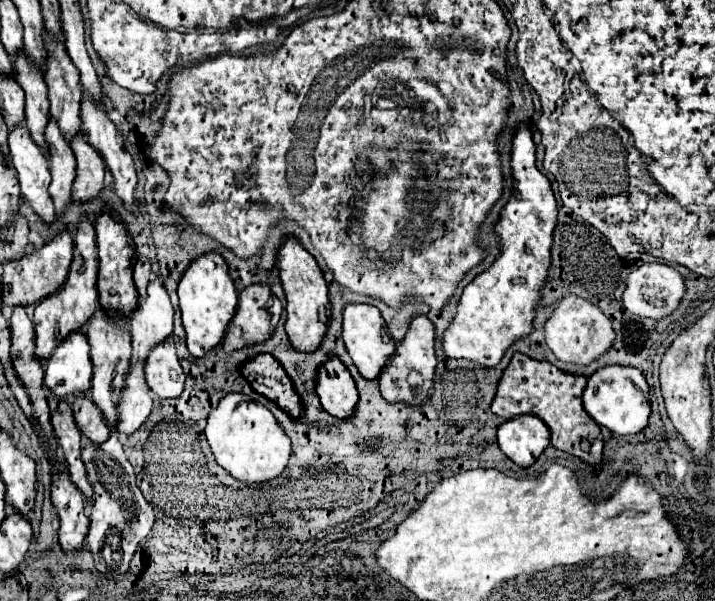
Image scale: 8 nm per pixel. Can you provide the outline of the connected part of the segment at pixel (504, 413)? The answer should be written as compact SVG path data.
M514 353L508 367L500 377L496 397L492 401L492 411L498 417L512 419L524 413L538 415L552 433L552 445L560 451L576 455L592 465L598 465L602 459L602 433L598 423L588 417L582 407L582 391L586 385L584 375L574 375L558 369L550 361L536 361L528 355Z

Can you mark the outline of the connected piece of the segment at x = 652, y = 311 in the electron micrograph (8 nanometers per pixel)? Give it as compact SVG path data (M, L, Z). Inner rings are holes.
M644 263L640 267L634 267L628 273L622 301L624 301L624 307L634 315L648 317L648 319L660 319L660 317L670 315L678 307L682 295L684 295L684 279L672 265Z

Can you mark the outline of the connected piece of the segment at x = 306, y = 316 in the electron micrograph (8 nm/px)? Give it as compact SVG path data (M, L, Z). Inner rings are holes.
M286 235L284 243L278 247L276 255L276 267L280 271L280 281L286 293L286 333L290 337L290 343L298 351L314 351L328 327L330 317L330 303L328 303L328 287L322 277L322 271L314 257L302 247L302 243L294 235ZM324 309L324 323L320 311Z

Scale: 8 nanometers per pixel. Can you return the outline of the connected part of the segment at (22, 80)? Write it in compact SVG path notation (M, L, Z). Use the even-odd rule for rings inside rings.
M24 49L20 53L16 53L16 57L12 57L12 65L16 69L16 81L20 83L20 87L26 93L26 125L30 129L32 139L46 149L46 141L44 141L44 127L48 123L48 91L46 91L46 83L42 79L40 69L32 63L32 59L28 59L28 55L24 53Z

